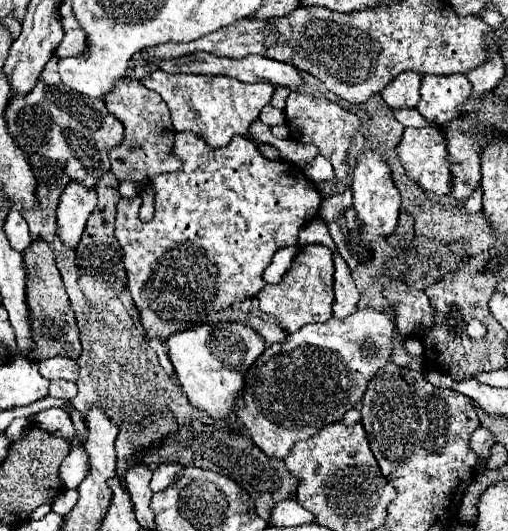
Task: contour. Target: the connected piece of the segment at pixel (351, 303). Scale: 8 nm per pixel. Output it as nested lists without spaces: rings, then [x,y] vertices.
[[[333,253],[333,265],[335,265],[335,303],[333,303],[333,317],[347,317],[357,309],[359,293],[355,289],[355,283],[351,279],[349,267],[341,253]]]

